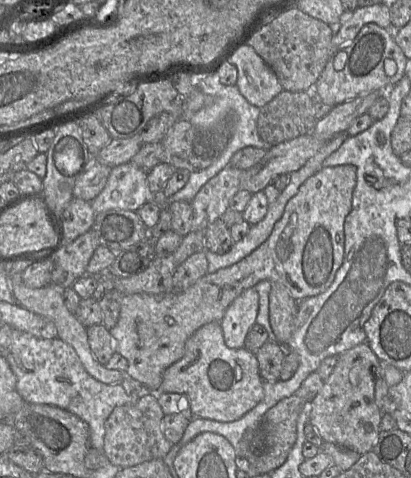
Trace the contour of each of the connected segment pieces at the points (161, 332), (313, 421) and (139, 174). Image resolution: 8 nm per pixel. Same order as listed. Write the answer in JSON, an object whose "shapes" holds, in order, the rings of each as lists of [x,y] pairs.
{"shapes":[[[[353,165],[322,167],[309,177],[285,206],[282,217],[275,223],[268,239],[239,262],[214,273],[207,273],[187,290],[178,294],[129,294],[121,296],[120,313],[110,334],[115,342],[116,353],[128,361],[126,376],[146,391],[157,393],[166,369],[180,360],[190,336],[205,324],[220,322],[232,302],[246,289],[267,280],[286,287],[297,300],[319,295],[333,283],[344,261],[344,222],[352,209],[352,194],[356,186],[357,169]]],[[[367,342],[338,355],[337,364],[325,381],[323,388],[309,402],[309,423],[318,432],[323,441],[351,449],[360,455],[372,451],[379,437],[382,417],[382,410],[375,400],[375,385],[380,376],[383,376],[383,363]]],[[[132,162],[111,169],[103,190],[90,201],[95,213],[109,209],[137,211],[146,202],[155,203],[147,185],[148,172]]]]}

